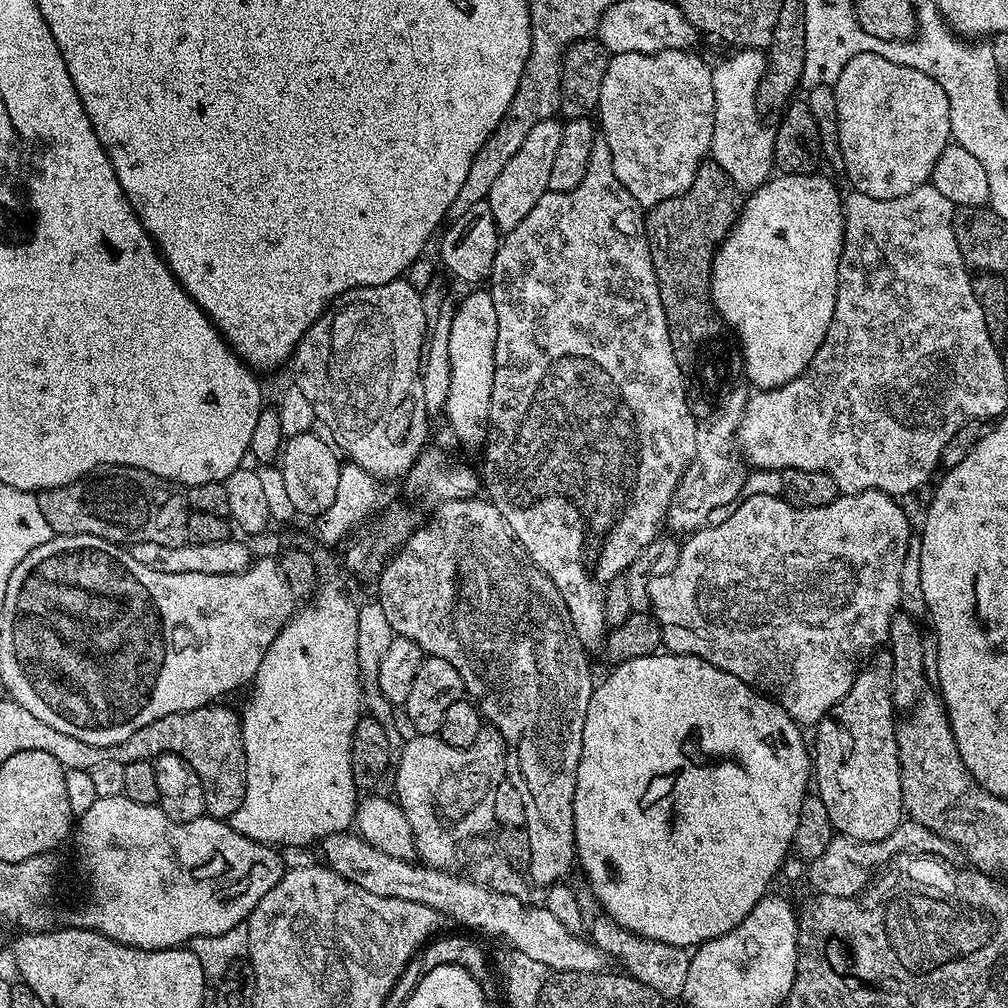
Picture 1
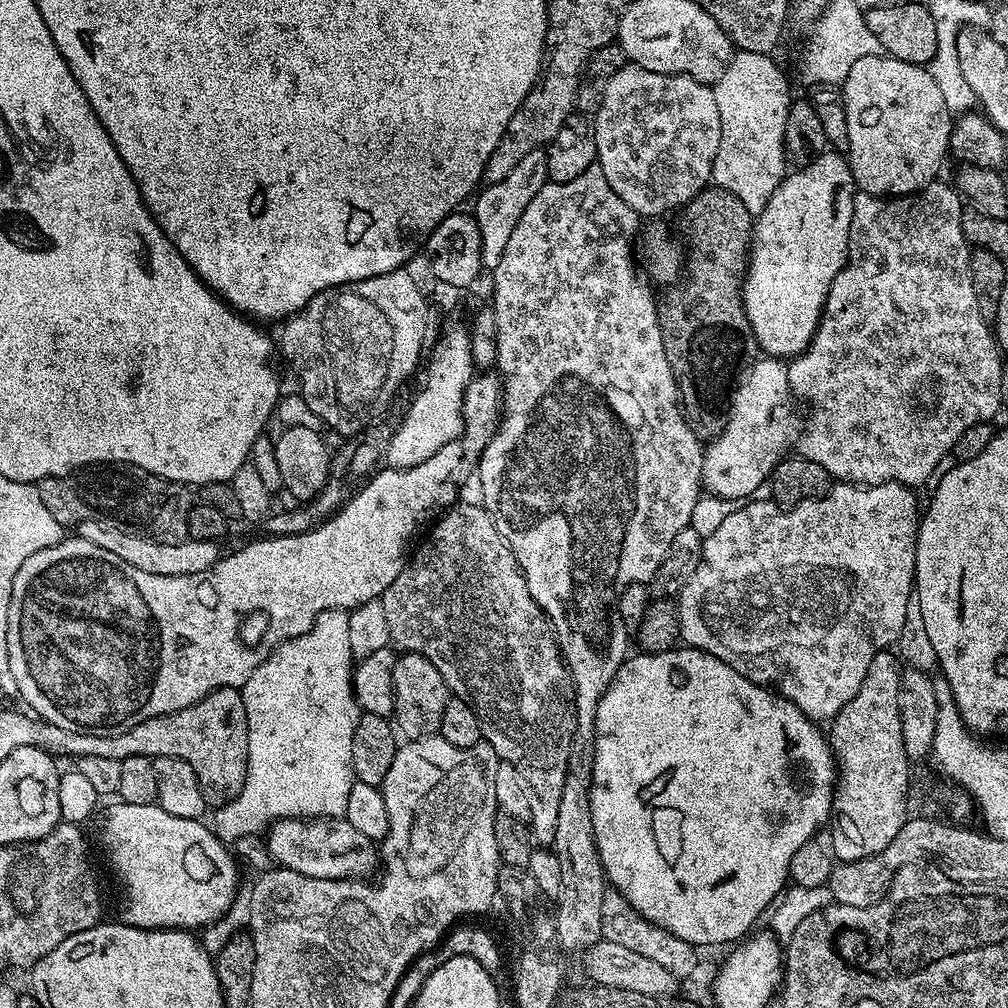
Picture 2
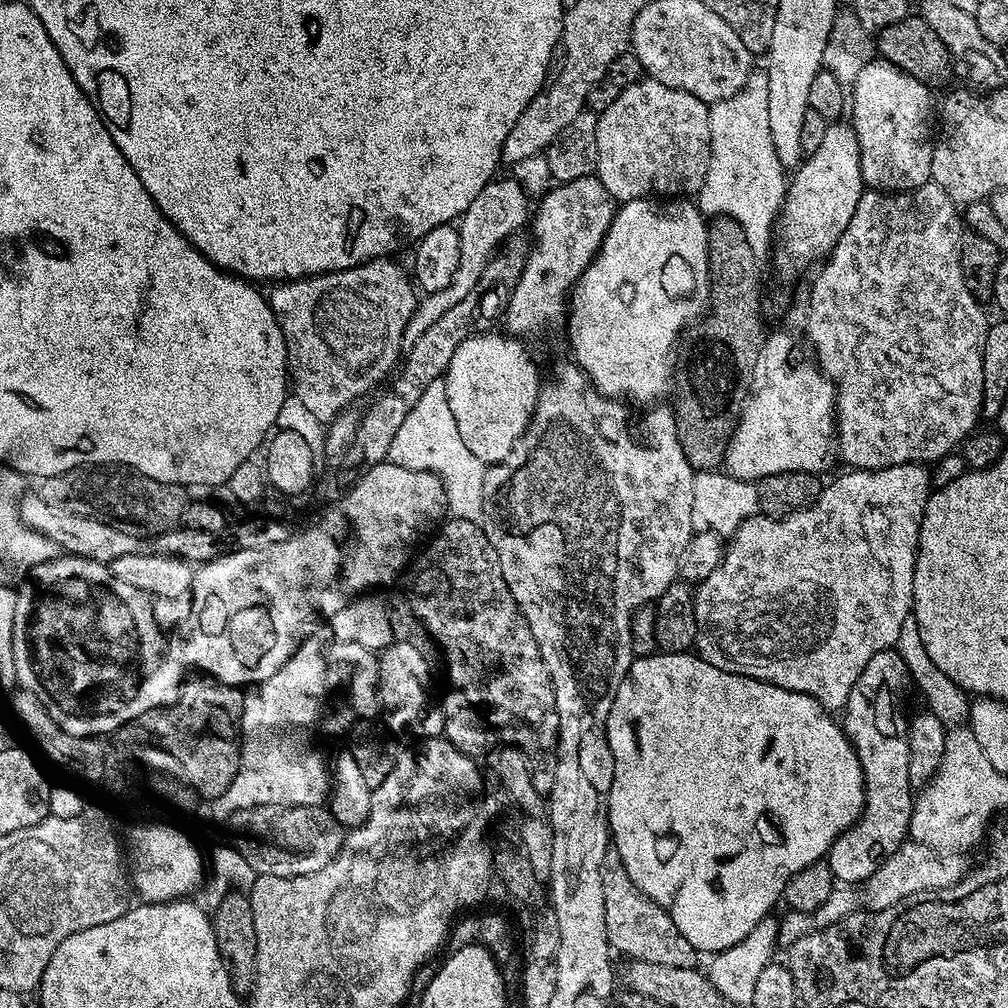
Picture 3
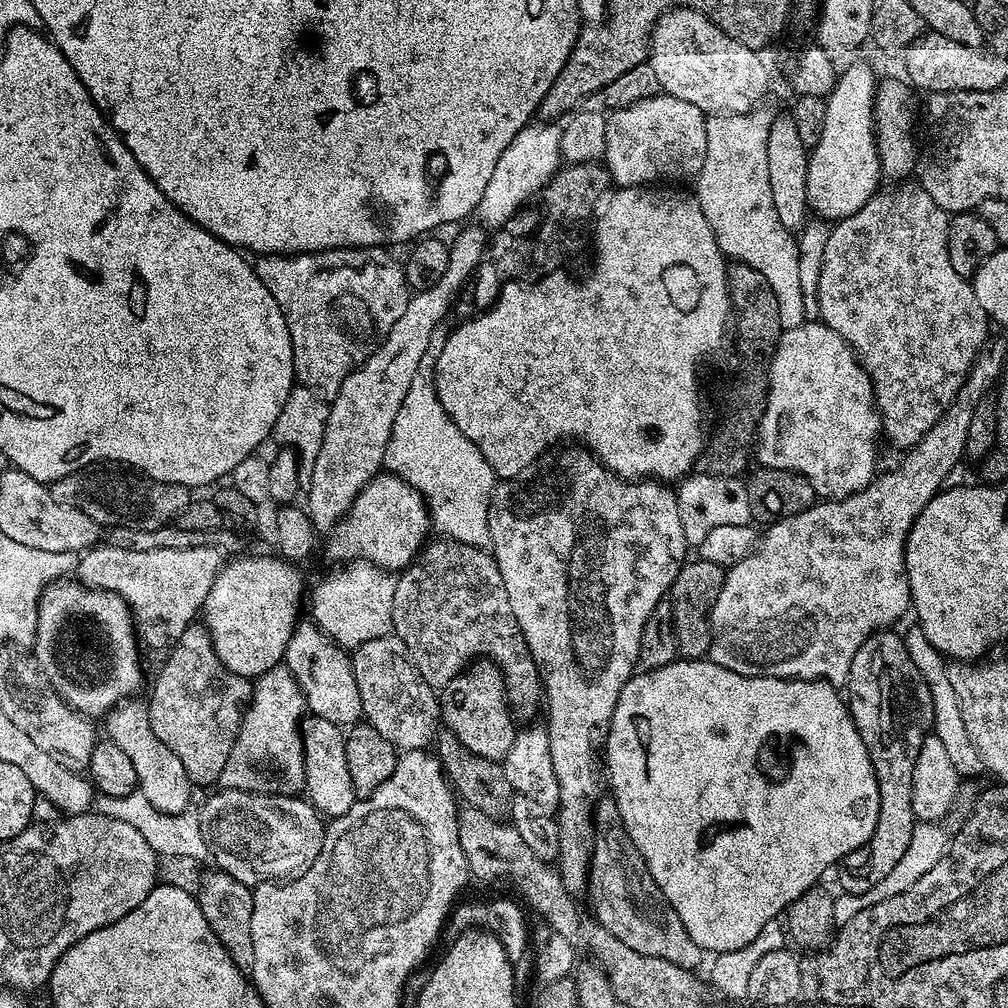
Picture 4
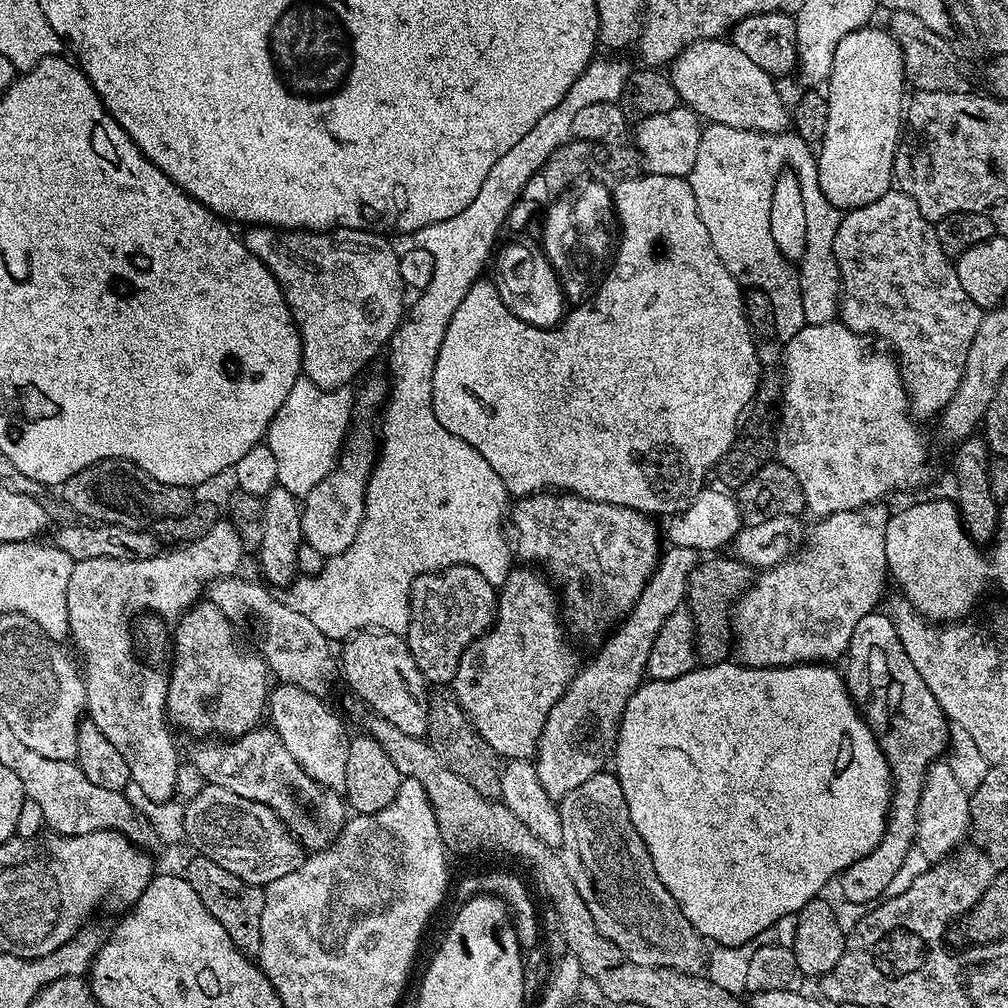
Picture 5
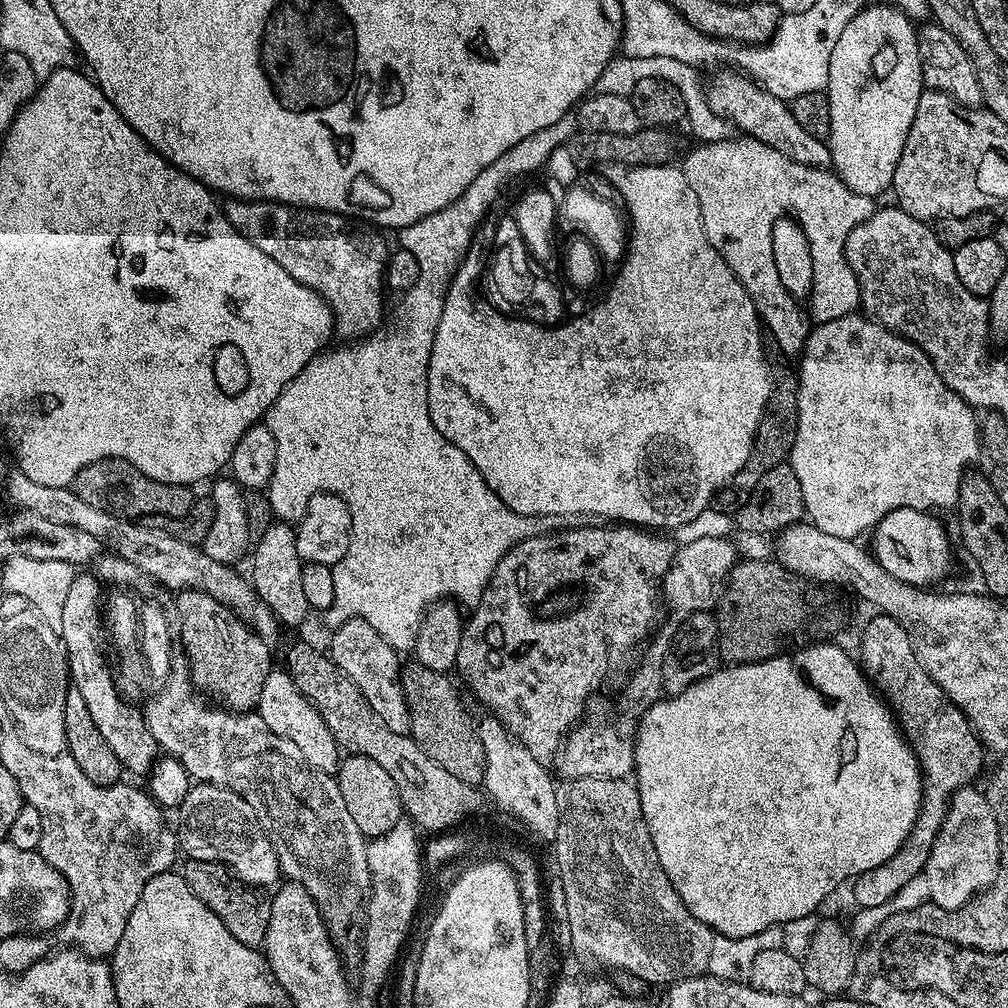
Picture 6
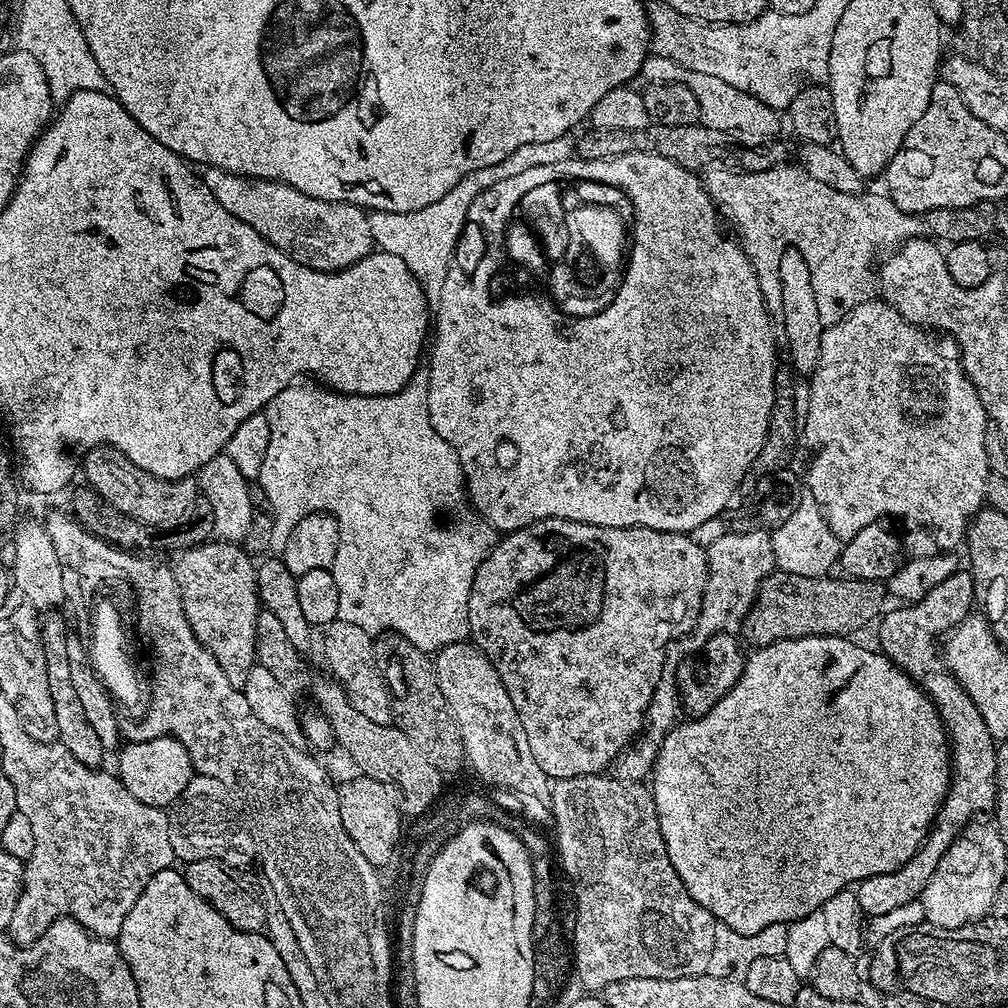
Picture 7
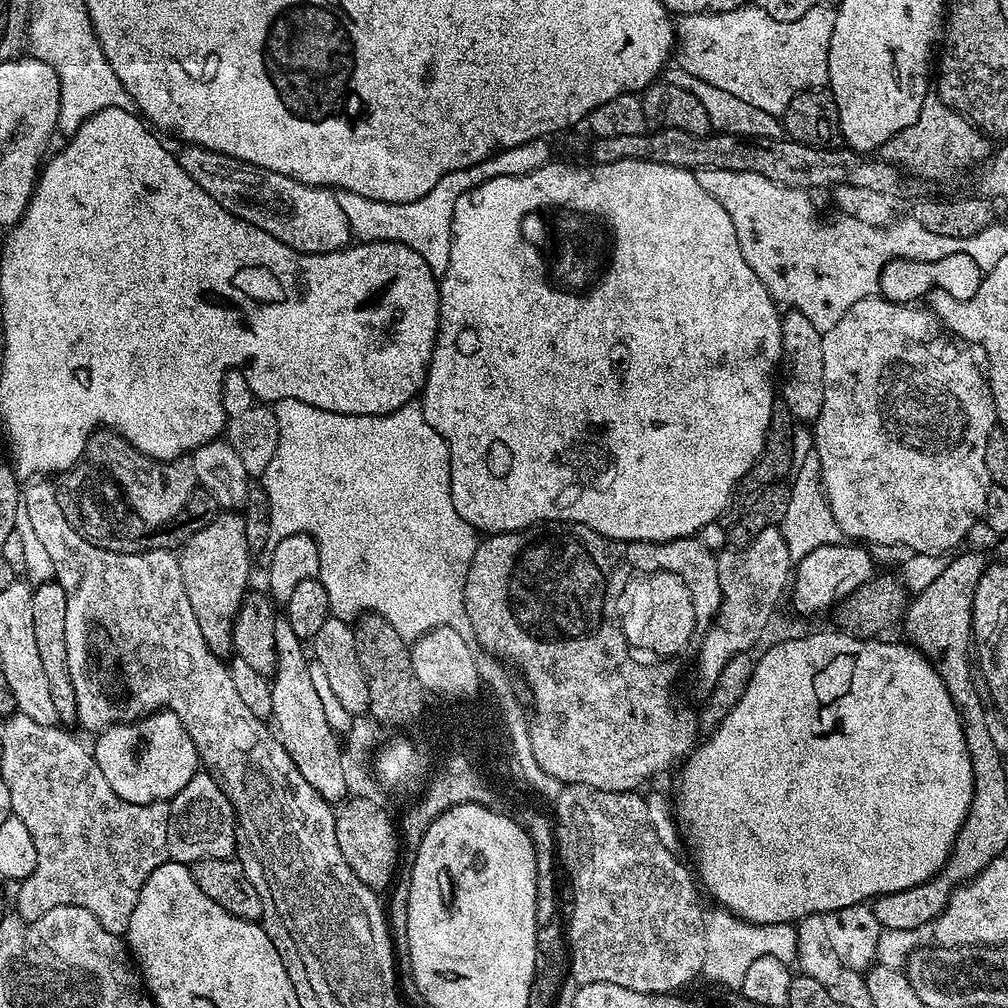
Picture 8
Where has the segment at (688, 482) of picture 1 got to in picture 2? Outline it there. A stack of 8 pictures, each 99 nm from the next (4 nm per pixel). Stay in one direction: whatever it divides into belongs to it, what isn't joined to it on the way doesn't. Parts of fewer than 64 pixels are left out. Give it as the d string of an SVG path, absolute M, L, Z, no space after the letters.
M757 358L752 361L751 366L741 372L738 383L730 392L730 407L726 426L722 430L722 434L712 437L704 450L700 479L703 487L711 495L720 496L723 500L740 502L745 498L755 497L759 493L756 491L763 484L765 487L766 481L771 477L772 472L778 467L781 460L789 455L790 449L788 447L791 444L793 447L794 437L798 432L796 416L792 413L788 400L790 401L788 369L783 359Z

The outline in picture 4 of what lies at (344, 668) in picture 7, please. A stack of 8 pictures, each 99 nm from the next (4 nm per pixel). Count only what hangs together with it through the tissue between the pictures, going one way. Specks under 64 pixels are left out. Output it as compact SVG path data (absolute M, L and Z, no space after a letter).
M395 634L370 638L370 642L362 642L354 649L351 658L358 694L362 694L366 723L374 726L374 730L378 730L378 734L397 750L427 749L435 741L442 724L440 701L437 689L429 686L426 678L418 674L406 646Z

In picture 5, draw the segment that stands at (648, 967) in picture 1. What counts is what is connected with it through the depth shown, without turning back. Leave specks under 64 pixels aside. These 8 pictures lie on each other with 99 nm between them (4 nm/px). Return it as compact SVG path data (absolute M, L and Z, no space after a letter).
M607 770L596 772L586 778L582 786L574 786L570 794L563 796L558 807L562 818L562 842L558 851L586 910L590 910L590 918L594 918L594 926L598 926L602 935L614 942L614 946L618 946L618 950L622 950L630 962L699 973L706 964L706 941L686 918L686 914L682 914L670 890L662 886L662 878L658 878L658 870L654 870L650 850L646 850L646 842L642 842L634 822L630 822L626 794L622 794L622 786L616 775Z

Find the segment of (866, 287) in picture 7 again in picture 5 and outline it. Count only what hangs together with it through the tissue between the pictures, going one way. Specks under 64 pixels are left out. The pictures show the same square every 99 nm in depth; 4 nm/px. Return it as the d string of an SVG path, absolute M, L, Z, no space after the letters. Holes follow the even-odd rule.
M708 124L701 131L698 142L698 158L688 177L688 185L694 190L694 202L698 202L698 214L710 242L714 240L768 240L770 235L770 202L774 194L774 182L796 156L796 148L784 134L751 132L734 126ZM815 178L801 179L800 185L804 195L804 205L806 206L807 230L810 233L806 238L806 250L802 261L804 270L802 269L799 273L802 309L805 310L805 324L822 326L826 322L836 320L840 311L840 271L838 270L838 262L834 258L834 238L832 236L838 234L842 212L841 209L835 208L832 204L826 202L826 194L822 194L822 186L818 184Z

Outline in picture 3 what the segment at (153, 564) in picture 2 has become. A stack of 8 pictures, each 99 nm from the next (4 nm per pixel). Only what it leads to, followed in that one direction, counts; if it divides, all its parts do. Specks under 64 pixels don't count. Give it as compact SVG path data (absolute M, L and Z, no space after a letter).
M32 494L32 496L21 495L18 500L18 507L20 509L20 520L28 528L33 528L35 532L50 538L56 544L57 549L73 556L86 556L91 560L108 564L126 554L152 552L154 548L151 539L135 536L126 530L118 530L106 522L98 522L89 516L70 514L54 504L47 504L38 494Z

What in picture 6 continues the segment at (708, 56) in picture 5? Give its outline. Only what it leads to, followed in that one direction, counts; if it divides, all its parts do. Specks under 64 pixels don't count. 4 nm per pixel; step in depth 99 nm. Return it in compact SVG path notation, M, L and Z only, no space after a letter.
M720 70L716 74L716 84L709 83L706 88L710 106L719 116L725 116L743 135L761 140L766 146L778 150L778 154L786 154L786 158L802 166L828 168L831 165L832 155L827 143L821 137L806 134L785 101L770 94L763 86L753 82L751 76L739 70Z

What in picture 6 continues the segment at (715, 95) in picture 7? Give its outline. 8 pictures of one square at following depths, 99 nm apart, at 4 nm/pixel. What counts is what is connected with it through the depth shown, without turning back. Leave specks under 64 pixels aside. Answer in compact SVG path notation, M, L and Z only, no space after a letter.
M617 54L602 70L602 74L596 83L596 92L613 92L619 96L631 97L634 86L642 82L642 78L662 78L662 82L670 82L678 86L682 98L686 102L686 124L689 124L696 132L701 132L703 143L718 142L719 140L731 140L734 135L734 126L725 116L719 116L710 106L705 81L700 81L701 73L691 68L686 62L677 62L675 58L630 58L623 54Z

